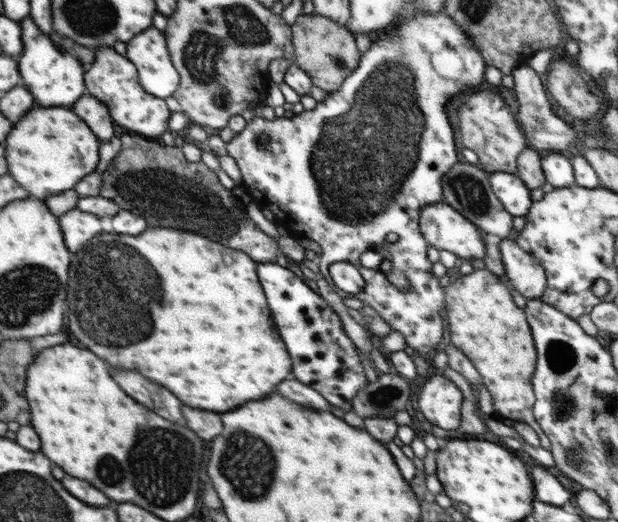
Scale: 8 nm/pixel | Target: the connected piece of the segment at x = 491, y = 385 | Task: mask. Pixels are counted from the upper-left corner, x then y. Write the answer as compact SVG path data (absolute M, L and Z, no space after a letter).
M475 269L469 274L460 274L459 278L456 277L454 282L446 286L446 316L450 316L450 344L454 344L458 350L462 350L466 354L466 358L470 358L470 362L474 364L478 374L482 376L482 382L488 388L490 398L492 398L492 408L498 412L495 416L528 424L538 435L541 447L550 451L547 436L542 432L540 425L534 422L532 412L530 412L534 398L532 398L532 390L528 386L528 374L532 376L534 362L536 362L532 336L530 336L528 326L524 324L524 312L514 306L506 287L503 283L500 284L500 280L489 269Z

